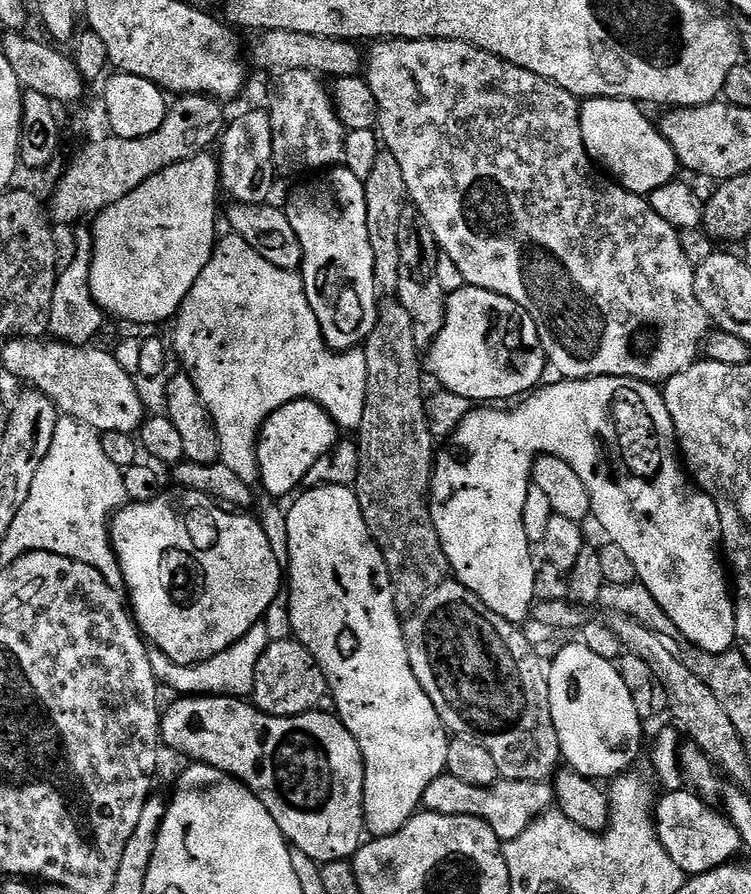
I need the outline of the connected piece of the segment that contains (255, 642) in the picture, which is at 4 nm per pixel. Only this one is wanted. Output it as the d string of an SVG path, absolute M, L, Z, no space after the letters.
M261 622L255 624L241 640L234 642L234 646L222 650L222 654L218 654L201 664L170 662L170 658L166 658L166 654L162 654L154 647L149 647L148 657L150 658L150 666L154 666L157 681L165 689L173 688L176 694L181 697L235 696L244 698L252 691L254 674L258 670L258 662L262 658L262 654L267 650L269 643L266 626Z

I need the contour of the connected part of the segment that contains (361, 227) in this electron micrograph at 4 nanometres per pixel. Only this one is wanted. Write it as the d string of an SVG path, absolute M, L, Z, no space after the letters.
M343 166L309 180L312 181L289 198L286 211L304 251L302 275L306 298L310 298L318 318L322 338L333 352L348 352L360 348L368 339L370 330L374 330L378 307L374 250L370 250L370 234L366 230L364 181L354 178Z

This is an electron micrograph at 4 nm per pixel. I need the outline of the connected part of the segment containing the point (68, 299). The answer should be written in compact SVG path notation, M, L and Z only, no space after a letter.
M80 226L75 229L75 232L76 253L65 268L63 265L59 269L54 286L54 302L50 302L47 335L51 339L62 341L63 344L73 344L82 348L91 345L95 341L92 339L103 330L106 313L98 306L92 293L92 229L88 226Z

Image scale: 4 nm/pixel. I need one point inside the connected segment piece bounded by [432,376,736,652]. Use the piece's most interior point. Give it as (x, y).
(616, 433)

